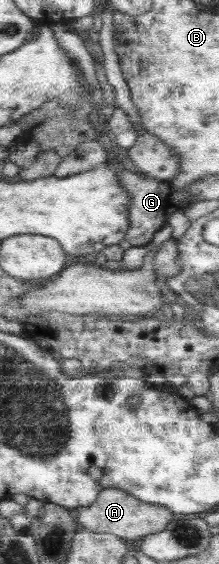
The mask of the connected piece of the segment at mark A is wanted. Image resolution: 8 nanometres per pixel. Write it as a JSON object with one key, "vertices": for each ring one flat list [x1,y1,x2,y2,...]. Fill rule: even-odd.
{"vertices":[[119,489,102,490,97,495,95,502,86,507,78,507,74,511,74,515,83,529,89,529,96,533,111,533,132,545,141,542,144,537,150,536,149,534,157,534,165,530,167,524,174,517,174,513,165,506,147,504,147,502,127,494,125,490]]}

